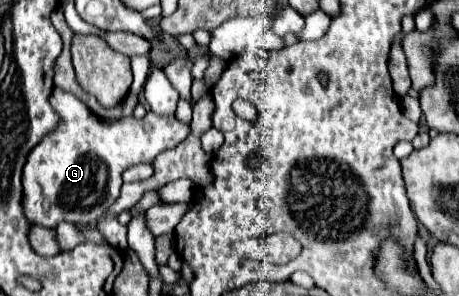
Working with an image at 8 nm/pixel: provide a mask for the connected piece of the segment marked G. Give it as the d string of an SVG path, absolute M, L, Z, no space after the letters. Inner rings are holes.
M53 87L49 101L53 109L61 115L63 123L53 133L41 139L41 143L31 151L23 167L21 179L23 179L25 219L31 225L41 225L41 227L57 227L61 221L67 221L73 225L95 223L97 231L101 231L113 247L125 249L125 227L117 221L117 217L107 217L111 203L115 203L115 199L119 197L121 173L125 171L125 167L131 167L137 163L151 163L155 155L177 147L191 133L189 123L179 123L175 115L155 115L153 111L149 111L143 119L125 117L125 119L119 119L119 123L115 121L113 125L107 125L103 121L99 123L99 119L95 119L95 115L87 109L87 105L83 105L73 93L63 91L61 87Z

